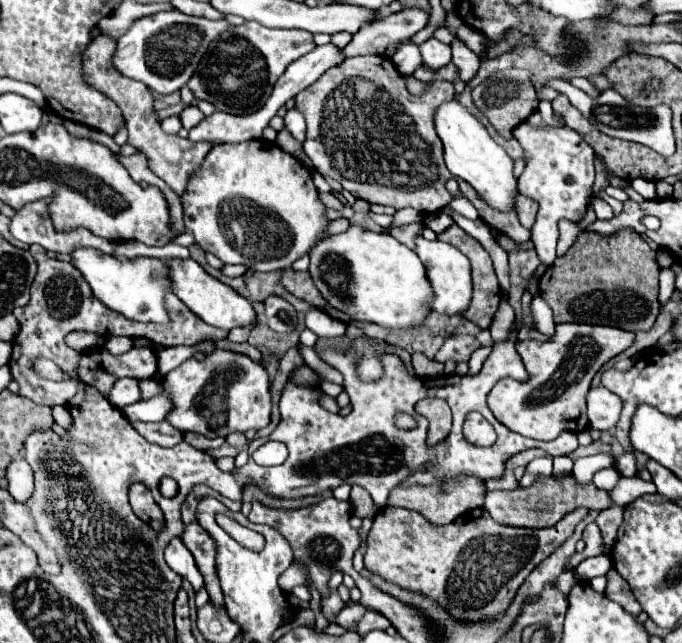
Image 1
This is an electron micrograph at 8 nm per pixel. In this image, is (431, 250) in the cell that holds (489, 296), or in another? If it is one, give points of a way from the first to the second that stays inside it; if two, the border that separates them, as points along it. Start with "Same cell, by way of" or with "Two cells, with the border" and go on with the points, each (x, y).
Two cells, with the border (438, 240), (453, 245), (470, 260), (473, 297), (470, 307), (468, 307), (468, 310), (463, 315)

